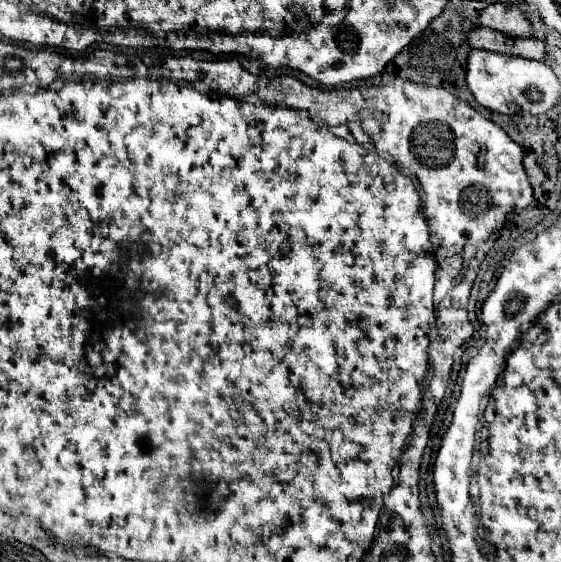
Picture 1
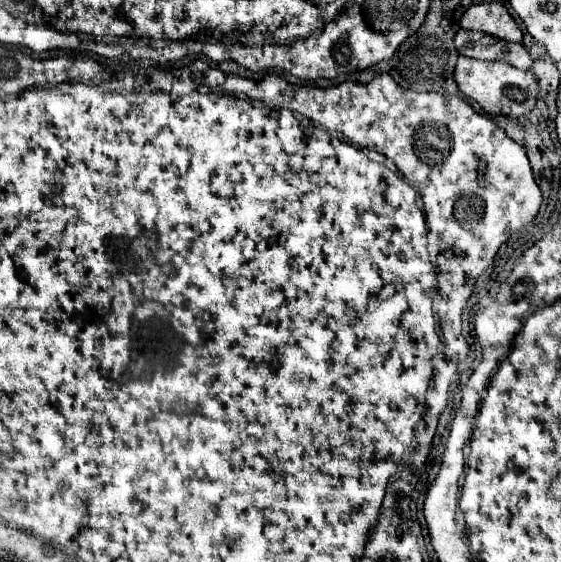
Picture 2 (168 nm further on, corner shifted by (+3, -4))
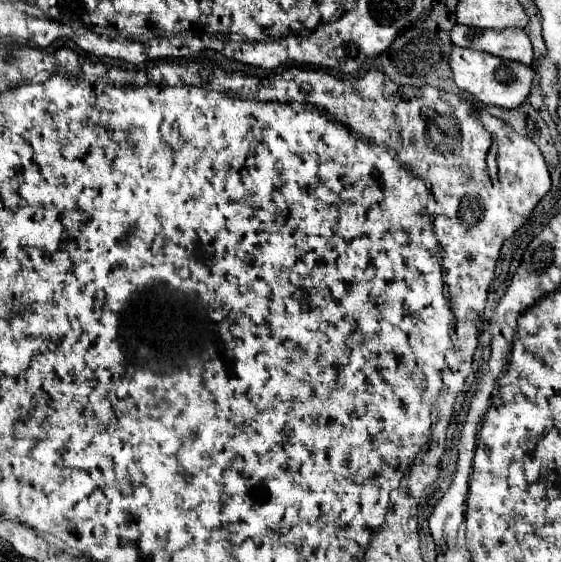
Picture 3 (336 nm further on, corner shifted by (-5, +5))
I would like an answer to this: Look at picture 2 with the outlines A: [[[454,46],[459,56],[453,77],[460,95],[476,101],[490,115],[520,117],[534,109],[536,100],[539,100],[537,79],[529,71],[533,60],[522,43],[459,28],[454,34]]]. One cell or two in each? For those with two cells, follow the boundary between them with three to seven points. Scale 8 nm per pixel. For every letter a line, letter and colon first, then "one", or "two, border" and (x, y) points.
A: two, border (459, 55), (482, 60), (501, 60), (518, 68), (528, 70)

